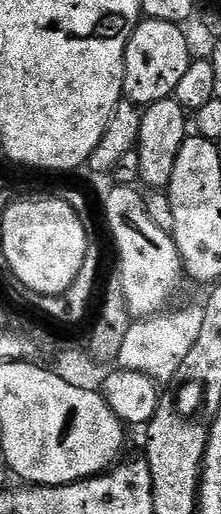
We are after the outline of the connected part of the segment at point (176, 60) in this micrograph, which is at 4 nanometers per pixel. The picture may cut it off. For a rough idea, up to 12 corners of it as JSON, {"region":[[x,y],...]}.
{"region":[[139,21],[122,88],[139,107],[171,100],[190,63],[182,25]]}

